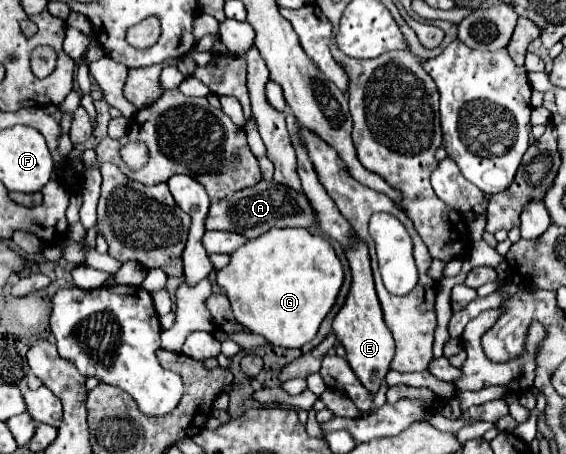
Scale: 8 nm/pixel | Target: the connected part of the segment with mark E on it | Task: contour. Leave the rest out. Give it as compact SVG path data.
M358 240L356 248L346 250L346 256L348 256L350 270L352 270L352 286L350 286L346 304L334 318L332 328L346 350L346 360L350 364L350 368L354 370L358 380L364 384L364 388L368 388L368 392L376 394L390 370L390 362L394 356L394 340L392 340L392 334L388 332L388 326L384 324L384 318L382 318L382 308L380 308L378 296L374 290L366 242Z

